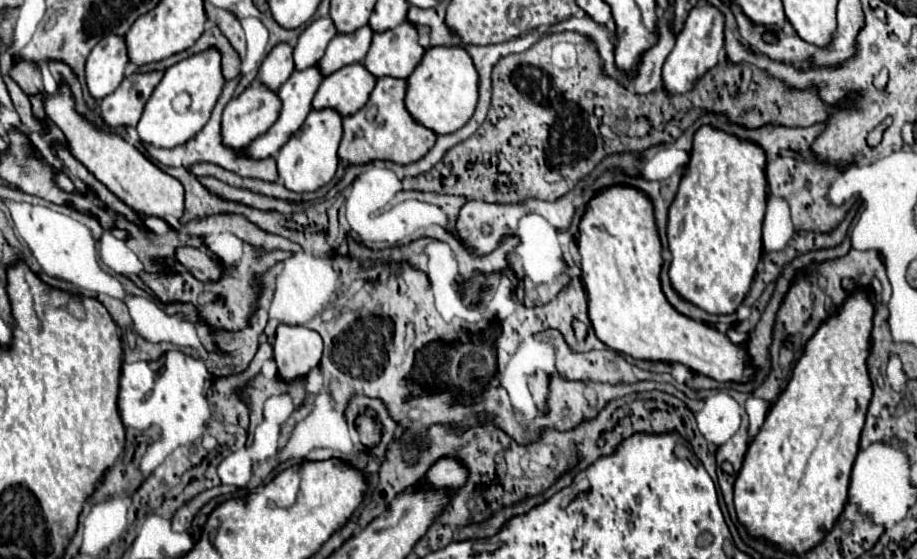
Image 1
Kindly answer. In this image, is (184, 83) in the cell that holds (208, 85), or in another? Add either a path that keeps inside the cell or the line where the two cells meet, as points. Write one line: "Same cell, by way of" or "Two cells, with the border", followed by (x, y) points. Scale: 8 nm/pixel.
Same cell, by way of (206, 80)

